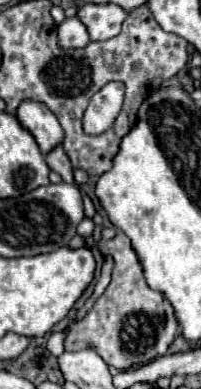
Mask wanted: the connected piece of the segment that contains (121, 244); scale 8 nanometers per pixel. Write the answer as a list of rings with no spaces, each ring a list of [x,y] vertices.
[[[117,231],[115,239],[101,241],[101,249],[111,253],[115,261],[111,283],[97,299],[95,307],[81,321],[71,325],[65,349],[79,351],[93,345],[109,367],[125,371],[127,367],[141,365],[157,355],[163,355],[179,333],[179,321],[175,321],[175,309],[171,309],[171,303],[163,297],[163,293],[145,283],[143,265],[125,233]]]

